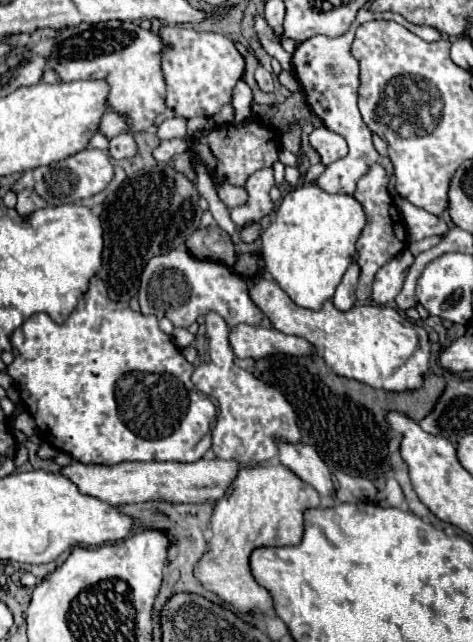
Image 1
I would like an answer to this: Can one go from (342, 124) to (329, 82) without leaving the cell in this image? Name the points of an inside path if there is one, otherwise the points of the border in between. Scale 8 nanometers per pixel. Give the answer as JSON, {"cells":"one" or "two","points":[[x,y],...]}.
{"cells":"one","points":[[343,101]]}

